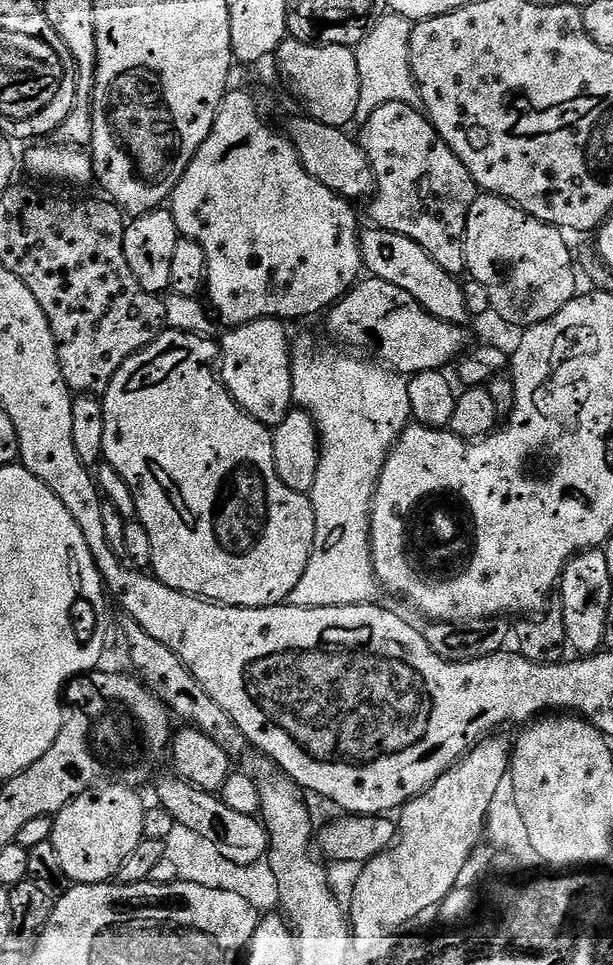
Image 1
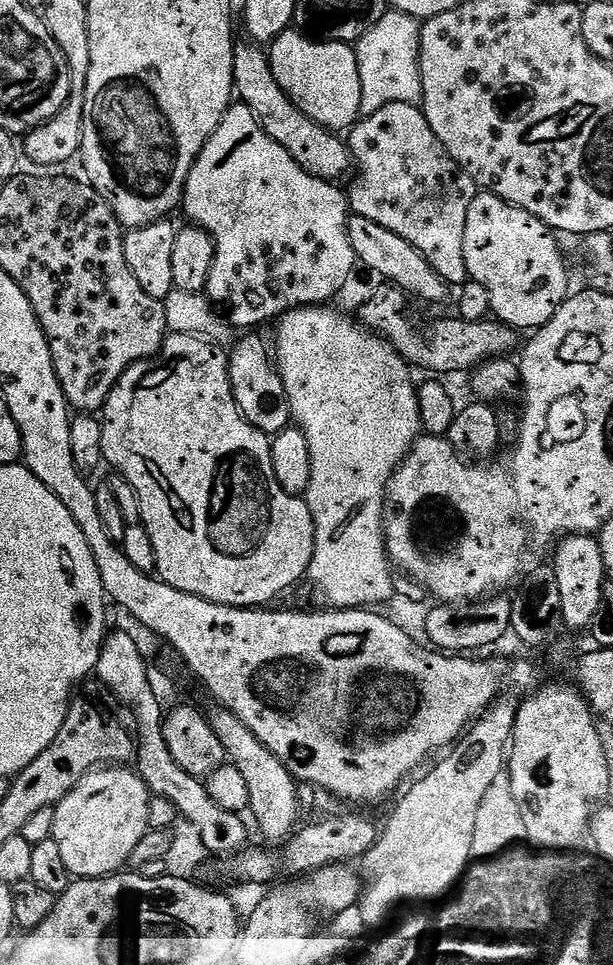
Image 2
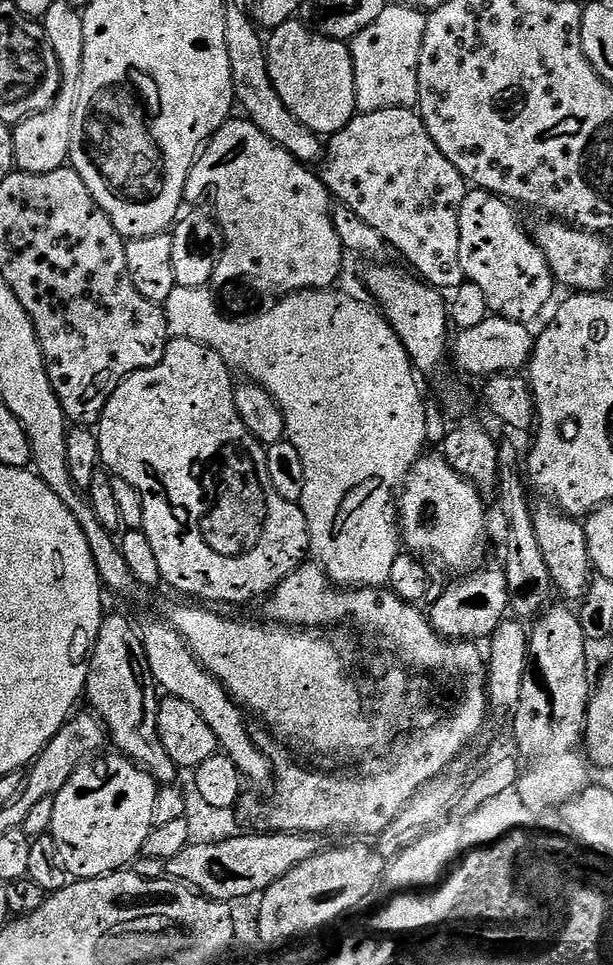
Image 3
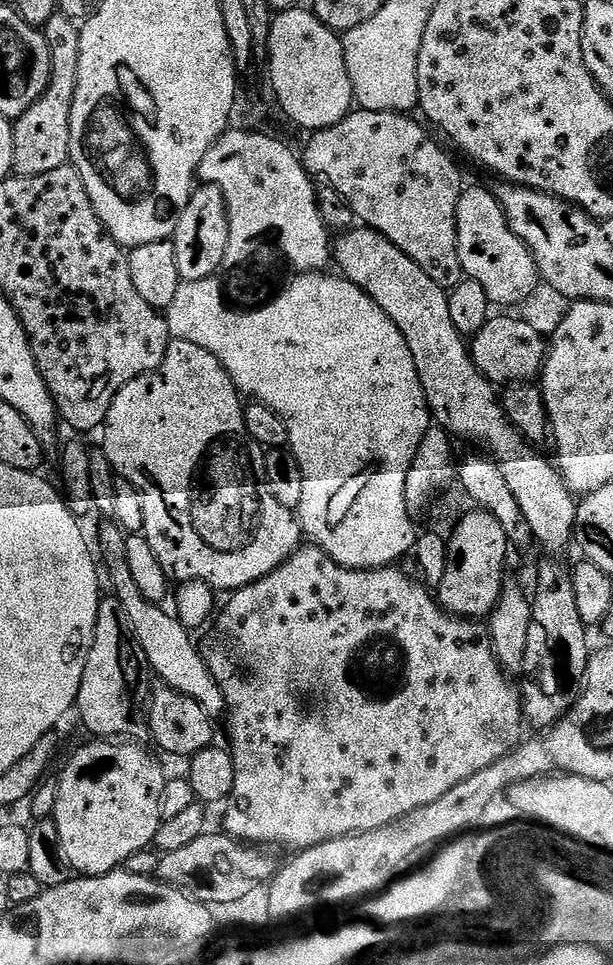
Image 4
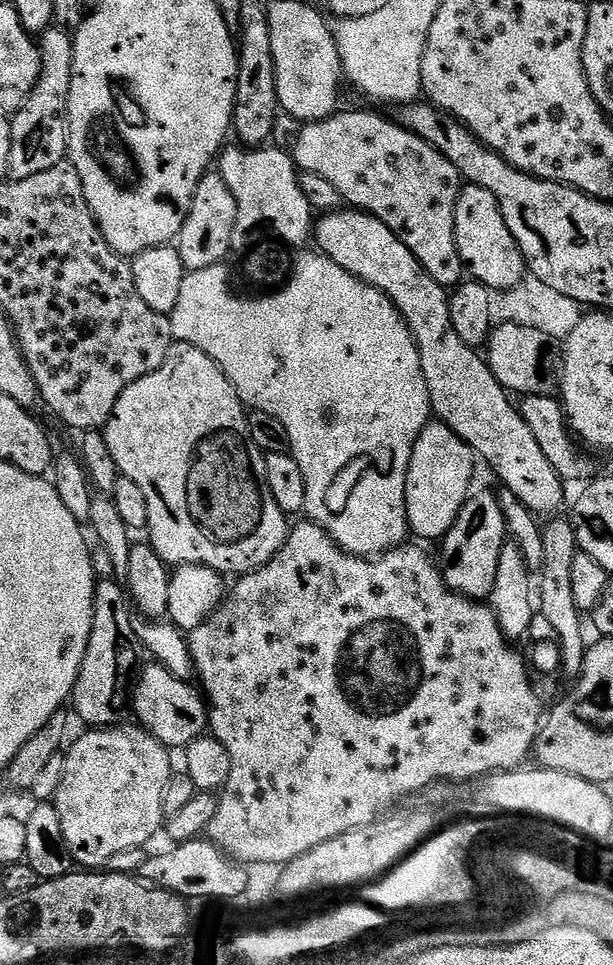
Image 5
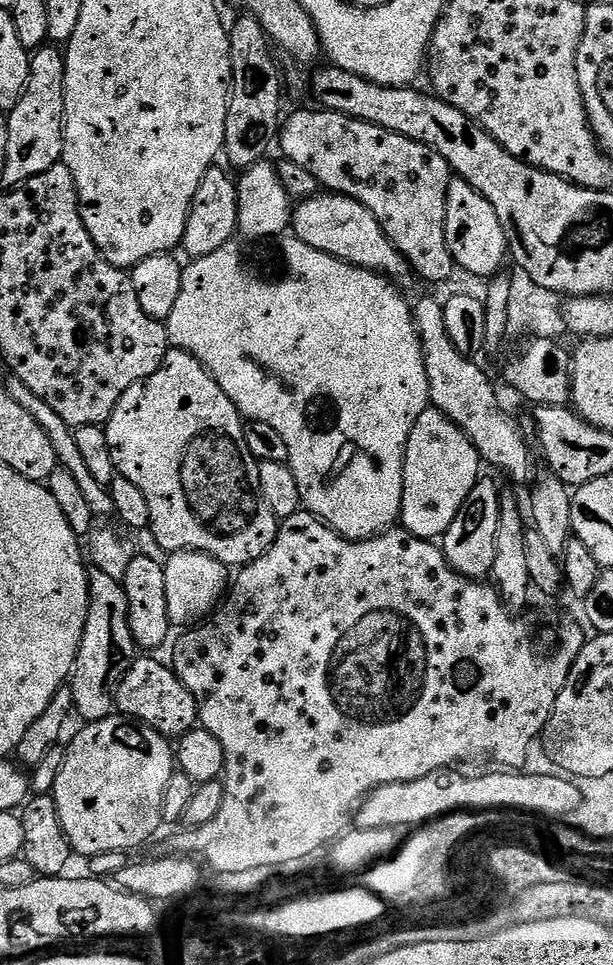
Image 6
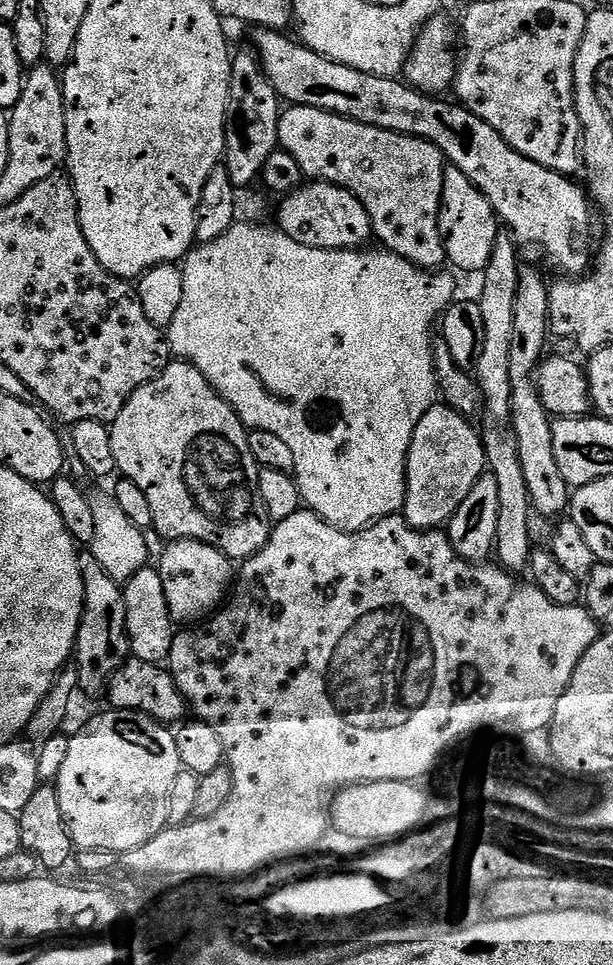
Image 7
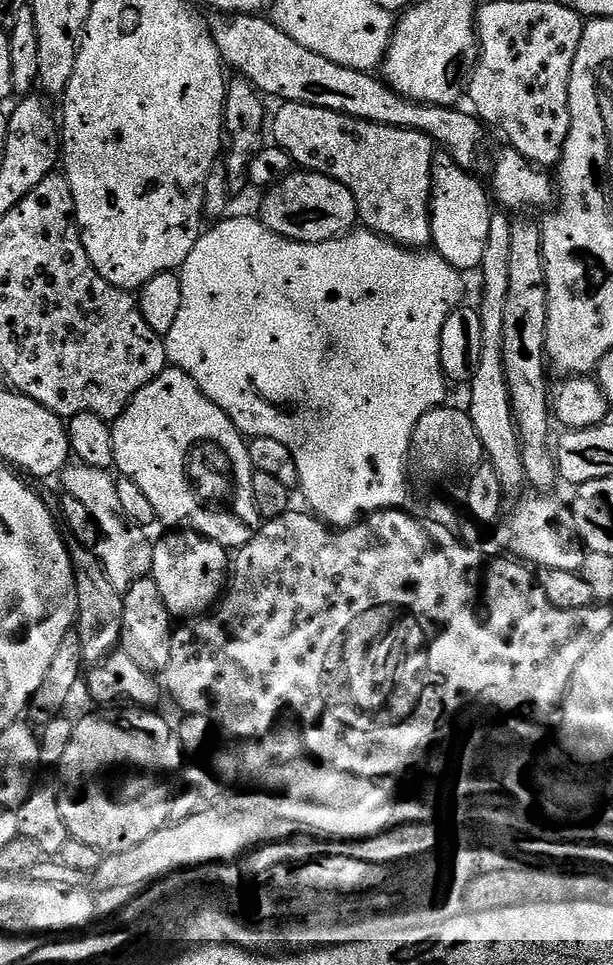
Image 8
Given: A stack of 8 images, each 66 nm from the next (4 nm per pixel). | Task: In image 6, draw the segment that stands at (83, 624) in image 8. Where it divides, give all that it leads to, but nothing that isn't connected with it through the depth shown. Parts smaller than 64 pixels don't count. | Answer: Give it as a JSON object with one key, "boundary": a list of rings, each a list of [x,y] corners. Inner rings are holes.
{"boundary":[[[93,567],[88,574],[88,617],[86,618],[86,630],[82,634],[82,646],[78,646],[78,658],[72,668],[70,687],[72,689],[72,707],[75,715],[81,716],[81,721],[91,722],[101,720],[113,715],[116,706],[116,691],[130,666],[138,658],[136,639],[132,637],[130,630],[130,618],[128,617],[128,603],[126,602],[126,590],[123,583],[110,574],[102,574],[102,570]]]}

